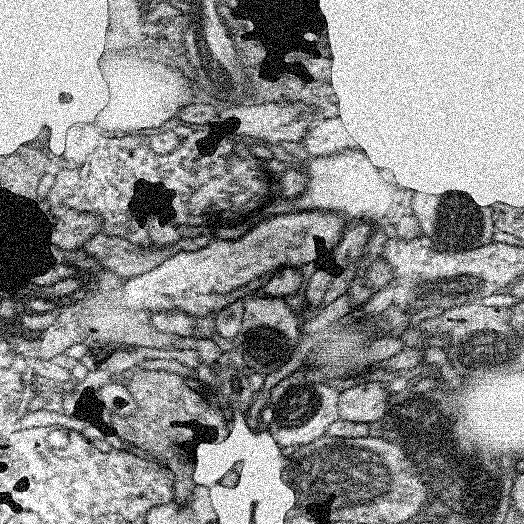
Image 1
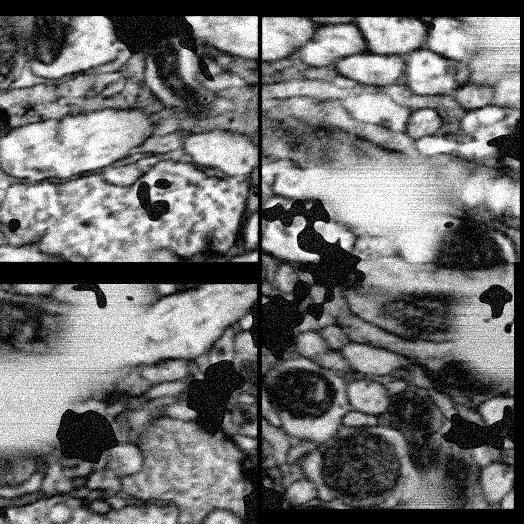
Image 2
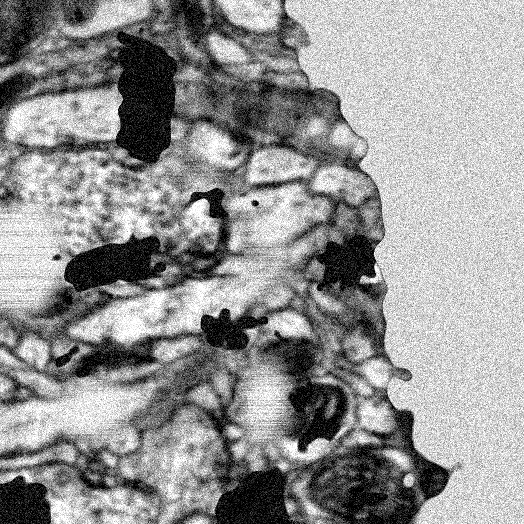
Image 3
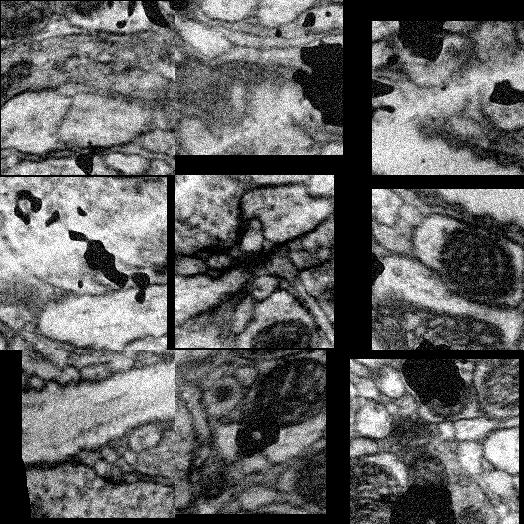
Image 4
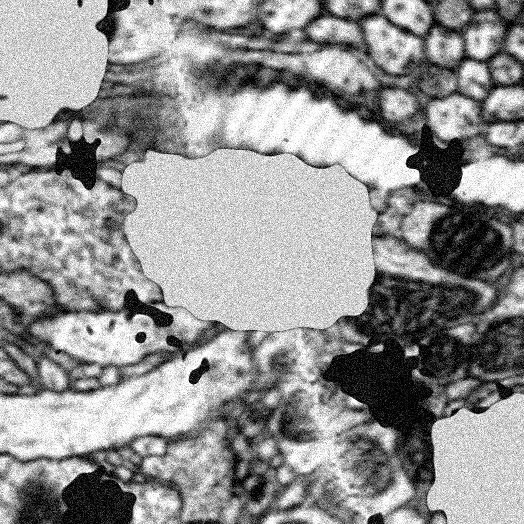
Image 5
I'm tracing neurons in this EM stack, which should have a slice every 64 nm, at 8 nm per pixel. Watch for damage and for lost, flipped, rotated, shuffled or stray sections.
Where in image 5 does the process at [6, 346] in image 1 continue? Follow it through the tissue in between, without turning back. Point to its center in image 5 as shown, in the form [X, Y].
[54, 378]

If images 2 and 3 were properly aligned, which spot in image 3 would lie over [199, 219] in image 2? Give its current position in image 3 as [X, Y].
[179, 224]

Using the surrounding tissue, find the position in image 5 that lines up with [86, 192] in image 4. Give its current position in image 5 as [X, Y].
[97, 204]

